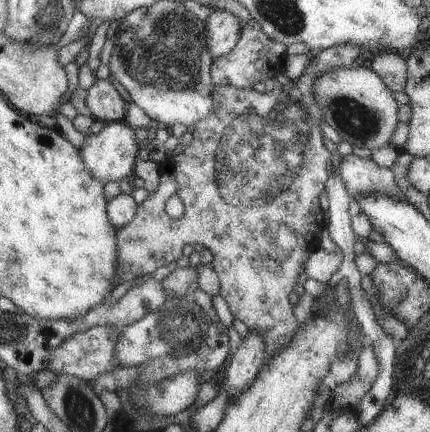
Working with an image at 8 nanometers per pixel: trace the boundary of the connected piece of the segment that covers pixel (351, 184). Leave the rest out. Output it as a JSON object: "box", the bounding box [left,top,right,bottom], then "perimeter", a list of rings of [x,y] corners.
{"box":[339,154,406,200],"perimeter":[[[353,154],[342,156],[339,175],[351,198],[372,192],[406,200],[394,183],[392,171],[388,167],[378,167],[370,158],[361,159]]]}

